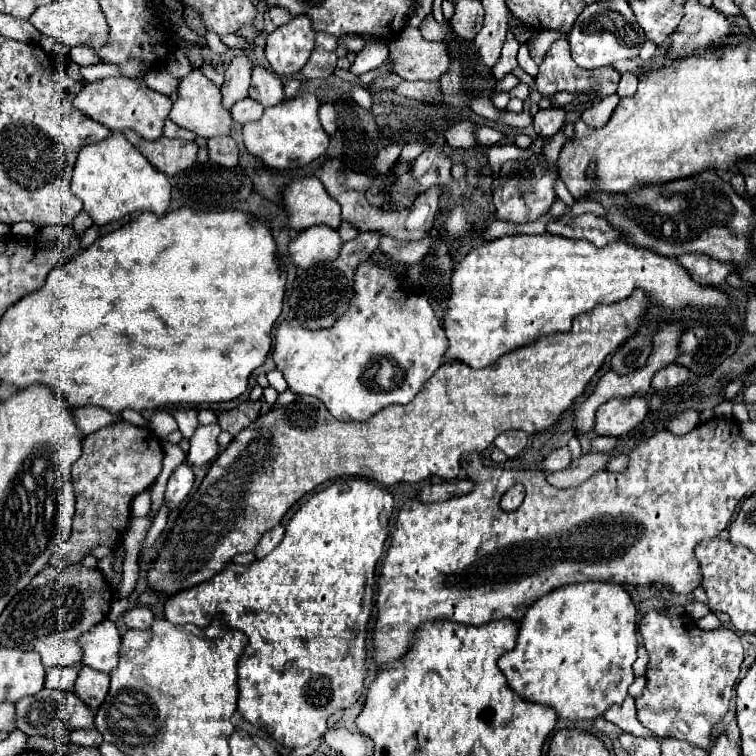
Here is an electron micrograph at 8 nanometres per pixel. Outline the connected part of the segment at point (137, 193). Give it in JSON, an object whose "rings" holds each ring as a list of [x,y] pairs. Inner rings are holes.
{"rings":[[[112,132],[106,140],[84,146],[78,154],[74,172],[72,172],[72,182],[70,190],[84,202],[84,210],[92,216],[94,224],[104,226],[110,224],[112,220],[120,220],[126,214],[132,212],[152,212],[156,216],[164,216],[168,206],[170,206],[170,182],[168,176],[160,174],[126,138],[122,132]]]}

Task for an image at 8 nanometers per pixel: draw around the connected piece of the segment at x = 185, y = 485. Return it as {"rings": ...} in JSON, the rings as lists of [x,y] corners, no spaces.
{"rings":[[[180,464],[170,480],[168,480],[168,486],[166,486],[166,502],[170,504],[170,508],[176,508],[186,496],[188,496],[194,486],[194,474],[192,470],[186,466],[186,464]]]}

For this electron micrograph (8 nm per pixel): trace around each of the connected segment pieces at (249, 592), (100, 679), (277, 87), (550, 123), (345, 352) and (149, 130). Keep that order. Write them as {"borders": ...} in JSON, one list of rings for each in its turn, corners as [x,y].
{"borders":[[[[348,478],[348,480],[332,482],[328,488],[320,490],[320,492],[314,492],[308,498],[308,502],[304,502],[296,510],[296,514],[290,518],[290,522],[286,526],[286,534],[284,534],[282,542],[266,558],[254,560],[250,566],[230,562],[220,574],[216,574],[208,582],[204,582],[200,586],[194,586],[192,590],[180,592],[180,594],[168,598],[168,602],[166,602],[164,616],[176,626],[194,624],[194,626],[206,628],[218,616],[218,620],[224,626],[236,628],[236,630],[240,630],[240,632],[244,632],[248,636],[248,644],[246,644],[246,648],[242,652],[242,658],[238,660],[238,712],[252,726],[258,726],[258,728],[268,731],[268,734],[274,736],[276,742],[280,742],[282,746],[290,748],[290,750],[300,748],[300,746],[308,746],[310,742],[320,740],[326,734],[328,718],[336,710],[352,706],[362,694],[364,678],[366,678],[366,626],[368,626],[370,612],[372,612],[376,565],[380,560],[380,556],[382,556],[384,542],[388,538],[388,532],[390,532],[388,522],[392,518],[392,508],[394,508],[394,500],[392,500],[390,492],[384,490],[380,484],[374,484],[370,480],[360,480],[360,478]]],[[[90,666],[80,668],[80,674],[74,684],[74,692],[92,712],[98,710],[98,706],[108,694],[108,688],[110,688],[110,676],[106,672],[98,672]]],[[[256,66],[252,70],[252,86],[248,96],[258,100],[264,108],[270,108],[284,102],[284,84],[274,72],[264,66]]],[[[564,108],[538,110],[532,124],[534,124],[534,130],[538,136],[554,136],[566,124],[566,110]]],[[[364,262],[356,270],[356,294],[350,302],[348,314],[328,330],[308,330],[296,320],[282,322],[274,336],[274,362],[282,370],[288,388],[296,394],[316,396],[324,402],[330,414],[340,422],[368,420],[378,410],[390,404],[408,404],[422,390],[426,380],[442,364],[448,350],[446,334],[424,294],[412,294],[402,288],[400,278],[380,264]]],[[[120,76],[104,78],[98,82],[86,82],[82,92],[74,98],[74,106],[110,130],[134,130],[144,140],[158,140],[164,132],[164,122],[170,114],[172,100],[170,96],[148,88],[142,80]]]]}

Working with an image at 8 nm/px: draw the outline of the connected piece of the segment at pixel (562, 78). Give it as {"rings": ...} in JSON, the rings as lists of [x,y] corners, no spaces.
{"rings":[[[560,38],[550,46],[548,54],[544,56],[544,62],[540,64],[540,72],[534,78],[534,84],[542,98],[550,98],[556,92],[570,92],[574,96],[580,96],[582,92],[590,92],[590,90],[596,90],[596,98],[604,98],[604,96],[616,92],[618,80],[620,80],[620,72],[614,70],[612,66],[604,66],[604,68],[596,68],[596,70],[584,70],[584,68],[576,66],[576,62],[570,58],[568,40]]]}

